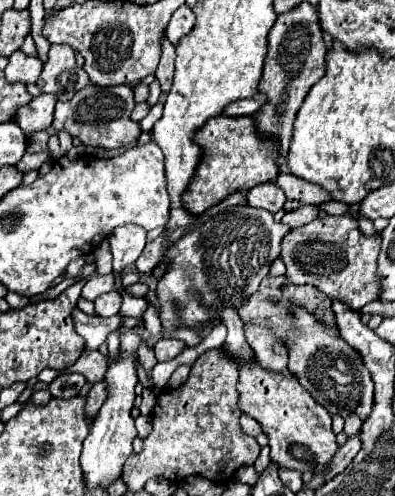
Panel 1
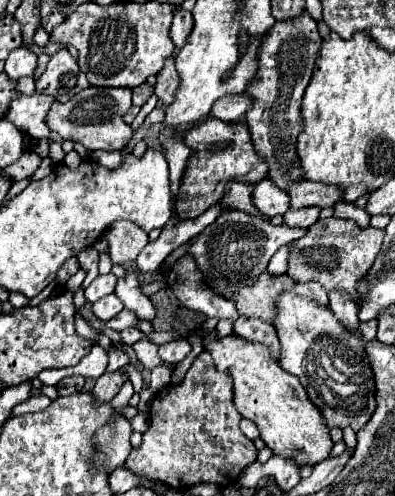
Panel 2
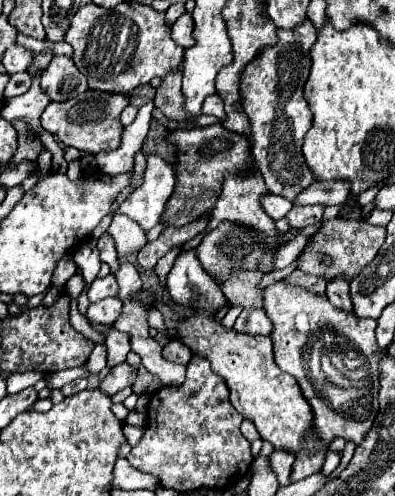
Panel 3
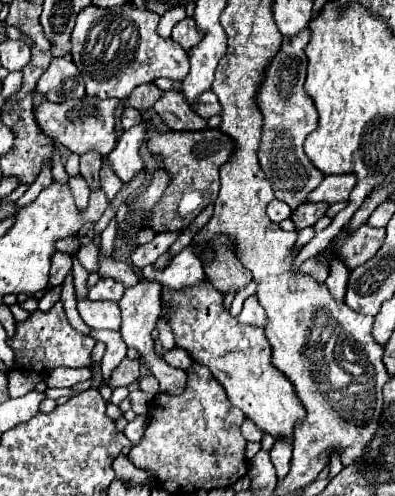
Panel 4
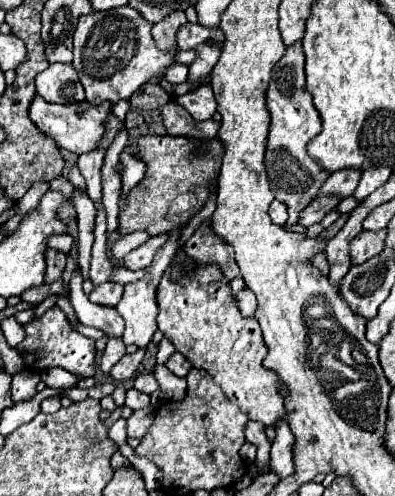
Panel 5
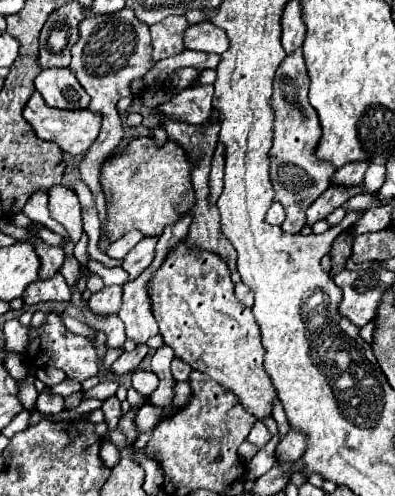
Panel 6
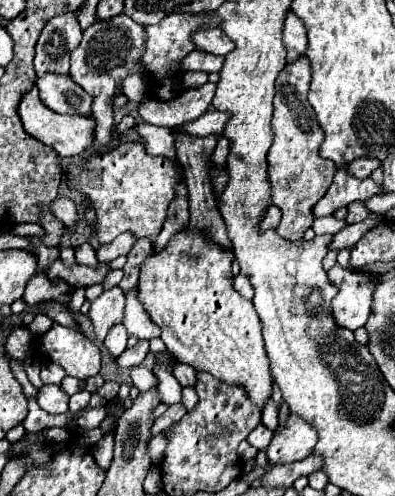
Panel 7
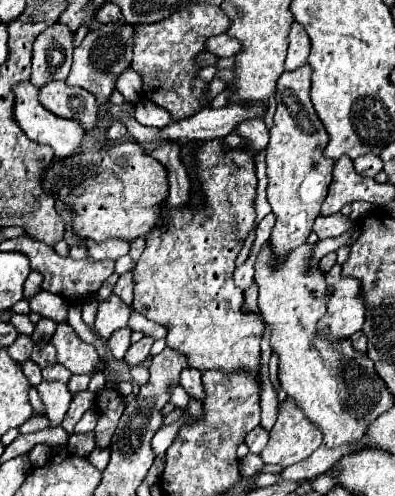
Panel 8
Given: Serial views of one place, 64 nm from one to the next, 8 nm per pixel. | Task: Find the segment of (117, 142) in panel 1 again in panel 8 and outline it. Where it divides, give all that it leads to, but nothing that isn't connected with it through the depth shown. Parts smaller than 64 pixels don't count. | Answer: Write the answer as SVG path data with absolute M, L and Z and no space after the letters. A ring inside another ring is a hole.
M18 84L16 88L12 88L12 92L16 94L16 104L14 104L14 118L18 122L18 126L24 130L24 134L38 142L38 144L46 144L54 150L56 158L68 158L74 152L78 152L86 132L84 126L80 126L78 120L64 120L60 116L52 116L52 112L48 112L40 102L38 102L38 88L34 84Z

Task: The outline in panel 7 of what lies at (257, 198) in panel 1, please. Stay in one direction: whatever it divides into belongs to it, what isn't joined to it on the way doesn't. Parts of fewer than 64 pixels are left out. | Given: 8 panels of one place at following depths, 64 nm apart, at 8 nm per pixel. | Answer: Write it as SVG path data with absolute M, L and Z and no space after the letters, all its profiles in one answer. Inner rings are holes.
M274 204L268 208L264 220L262 220L262 228L276 228L280 224L280 208L276 208Z

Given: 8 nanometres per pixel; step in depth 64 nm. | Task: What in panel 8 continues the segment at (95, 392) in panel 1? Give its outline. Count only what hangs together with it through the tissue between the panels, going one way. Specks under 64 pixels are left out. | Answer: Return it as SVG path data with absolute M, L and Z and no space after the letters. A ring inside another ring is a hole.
M146 336L146 338L142 338L140 342L132 344L132 346L128 348L126 356L124 356L124 362L126 362L128 366L138 366L138 364L142 364L142 362L146 360L146 356L150 354L150 346L152 346L152 342L154 342L154 338Z

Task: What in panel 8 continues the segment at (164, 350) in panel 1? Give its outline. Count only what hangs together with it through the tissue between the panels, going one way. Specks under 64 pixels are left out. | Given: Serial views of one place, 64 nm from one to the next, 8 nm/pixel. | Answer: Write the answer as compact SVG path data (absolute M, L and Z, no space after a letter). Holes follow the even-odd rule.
M184 368L184 372L180 374L180 384L190 396L194 396L198 400L204 398L204 390L202 390L202 382L200 382L200 370Z

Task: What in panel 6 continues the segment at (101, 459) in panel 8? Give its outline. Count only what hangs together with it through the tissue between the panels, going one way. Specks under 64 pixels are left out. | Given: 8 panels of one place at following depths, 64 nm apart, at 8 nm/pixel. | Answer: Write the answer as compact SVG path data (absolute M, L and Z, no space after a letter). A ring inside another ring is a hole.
M116 396L106 399L101 410L104 413L105 421L108 423L108 433L117 428L118 422L122 416L121 403ZM104 436L104 446L102 446L102 462L108 468L114 468L120 462L120 452L118 448L108 440L108 436Z

